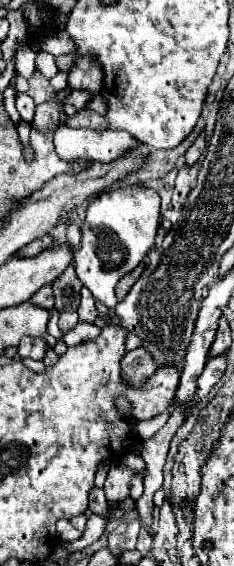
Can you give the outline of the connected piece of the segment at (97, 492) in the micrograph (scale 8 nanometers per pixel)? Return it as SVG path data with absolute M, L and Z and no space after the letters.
M92 489L90 493L90 511L94 515L100 515L104 517L108 513L108 503L106 503L106 497L104 497L104 491L102 489Z

